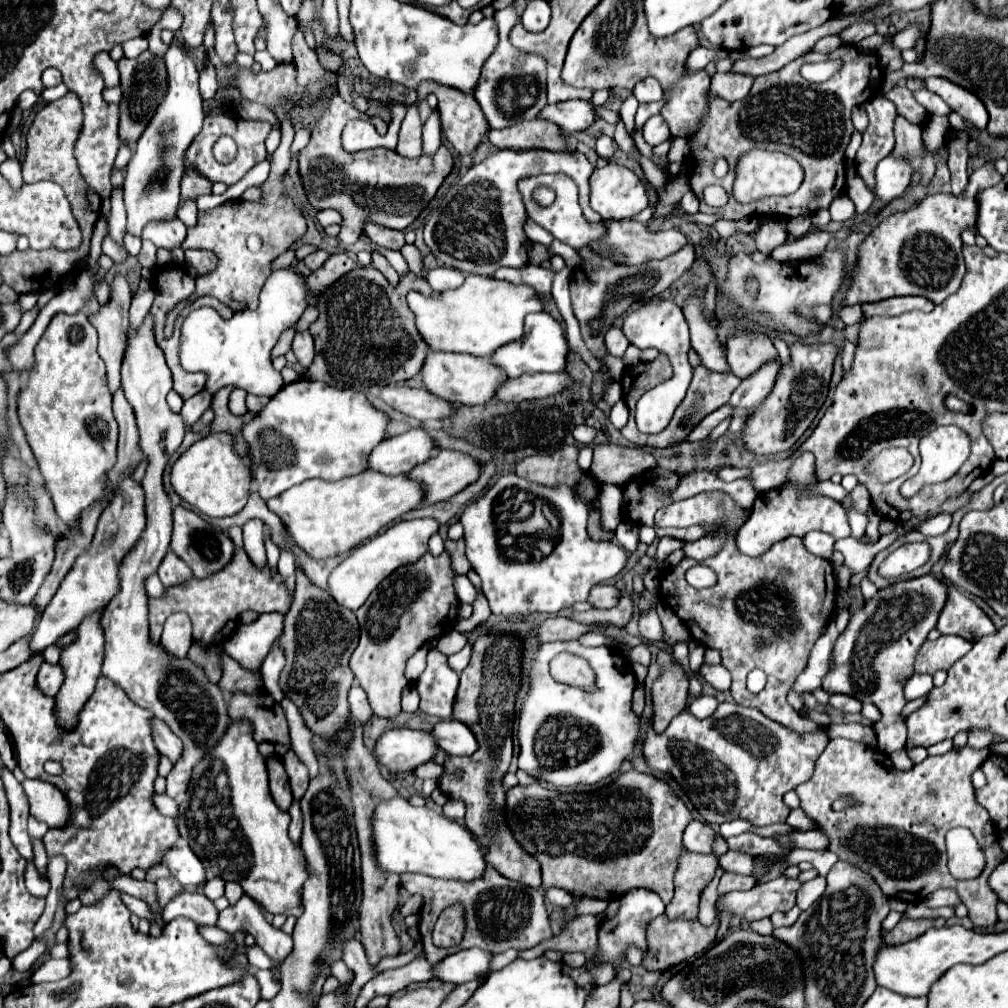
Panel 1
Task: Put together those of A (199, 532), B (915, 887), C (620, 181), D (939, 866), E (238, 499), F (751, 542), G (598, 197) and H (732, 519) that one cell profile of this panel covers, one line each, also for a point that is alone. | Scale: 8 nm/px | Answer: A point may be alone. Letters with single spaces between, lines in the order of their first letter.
A
B D
C G
E
F
H

